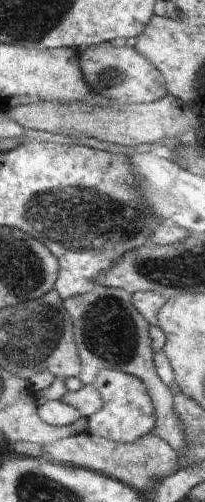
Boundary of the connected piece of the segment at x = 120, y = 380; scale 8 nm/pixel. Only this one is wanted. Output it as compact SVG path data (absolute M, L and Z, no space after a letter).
M101 369L91 385L103 399L103 406L88 418L91 434L129 444L152 434L156 425L154 406L144 383L137 377L115 369Z

